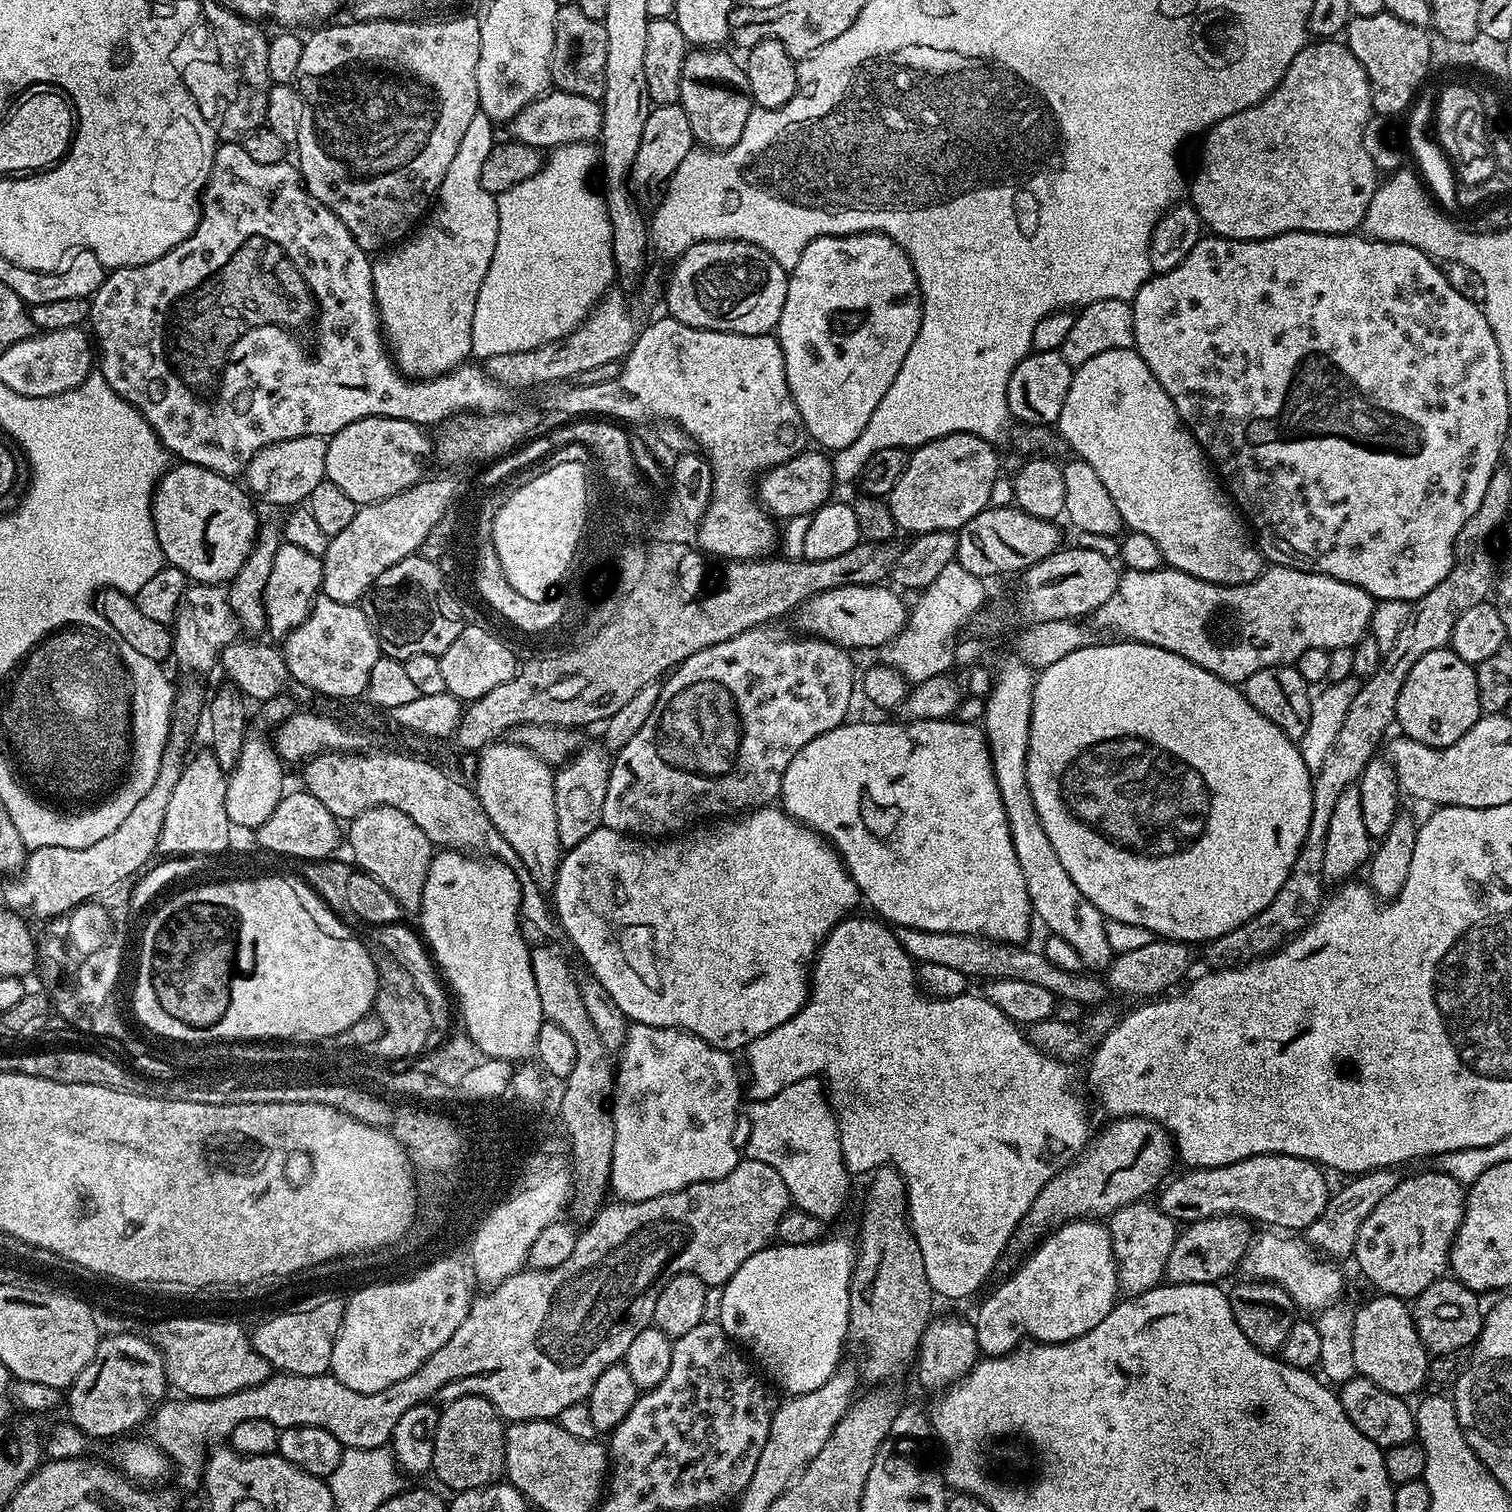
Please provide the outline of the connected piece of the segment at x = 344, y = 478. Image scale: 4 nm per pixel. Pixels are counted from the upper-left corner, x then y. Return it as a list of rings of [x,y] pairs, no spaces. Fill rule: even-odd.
[[[367,416],[350,422],[327,437],[324,475],[330,483],[338,486],[338,490],[346,490],[357,506],[373,504],[405,492],[421,479],[420,456],[428,452],[424,432],[419,424],[389,416]]]

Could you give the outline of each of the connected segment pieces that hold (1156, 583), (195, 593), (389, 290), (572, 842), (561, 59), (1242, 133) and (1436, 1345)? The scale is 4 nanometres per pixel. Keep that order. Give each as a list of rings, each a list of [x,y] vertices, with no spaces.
[[[1161,566],[1145,572],[1125,571],[1117,579],[1114,594],[1094,613],[1097,629],[1117,632],[1117,637],[1138,644],[1153,644],[1170,650],[1202,670],[1210,670],[1227,684],[1243,685],[1250,674],[1279,664],[1295,665],[1302,650],[1352,648],[1369,631],[1374,601],[1366,590],[1338,578],[1319,576],[1297,568],[1268,566],[1246,584],[1215,584],[1194,578],[1177,568]]]
[[[193,583],[182,594],[182,602],[178,602],[176,619],[170,625],[172,634],[172,656],[176,664],[188,676],[204,676],[212,667],[217,667],[220,651],[227,644],[237,643],[241,635],[240,624],[232,613],[232,607],[228,601],[225,589],[215,584]]]
[[[478,110],[474,118],[470,118],[470,126],[466,126],[466,134],[458,144],[458,154],[454,154],[450,170],[446,170],[446,178],[442,178],[434,211],[419,225],[420,233],[417,236],[409,235],[403,242],[389,247],[379,257],[381,260],[377,259],[372,265],[372,298],[379,327],[382,332],[384,328],[384,336],[389,344],[387,347],[397,369],[414,380],[432,380],[435,376],[444,376],[461,367],[467,361],[464,359],[472,356],[474,302],[478,302],[482,278],[486,278],[490,258],[494,256],[498,232],[496,196],[484,190],[479,181],[482,164],[494,145],[492,128],[494,122],[485,112]]]
[[[581,749],[571,760],[555,771],[555,813],[557,815],[558,838],[561,849],[573,848],[600,823],[602,802],[605,801],[606,786],[609,785],[611,761],[600,751]]]
[[[574,2],[556,9],[551,83],[561,92],[603,101],[606,90],[606,30],[603,23],[582,14]]]
[[[1331,38],[1317,39],[1315,42],[1305,44],[1304,49],[1297,54],[1294,62],[1286,70],[1280,85],[1269,96],[1264,97],[1255,108],[1247,108],[1228,116],[1215,127],[1208,129],[1203,137],[1204,153],[1200,156],[1200,169],[1197,170],[1196,177],[1193,180],[1191,177],[1190,180],[1190,192],[1192,188],[1190,203],[1200,215],[1201,225],[1209,233],[1225,236],[1227,240],[1268,240],[1272,236],[1281,236],[1287,232],[1328,232],[1331,236],[1355,233],[1363,221],[1378,185],[1376,179],[1378,170],[1370,154],[1366,154],[1364,145],[1364,131],[1373,115],[1372,91],[1368,75],[1362,62],[1358,62],[1358,58],[1354,58],[1354,54],[1348,49],[1347,43]]]
[[[1441,1278],[1426,1286],[1422,1294],[1415,1296],[1410,1308],[1416,1333],[1425,1350],[1436,1357],[1460,1352],[1463,1348],[1464,1351],[1471,1349],[1480,1336],[1480,1327],[1484,1325],[1486,1315],[1485,1309],[1480,1309],[1480,1300],[1477,1293],[1471,1292],[1455,1278]]]

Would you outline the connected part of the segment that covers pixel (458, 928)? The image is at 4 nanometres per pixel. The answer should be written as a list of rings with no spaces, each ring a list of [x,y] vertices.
[[[440,850],[433,855],[420,899],[418,928],[447,987],[454,996],[456,991],[460,999],[460,1012],[464,1015],[463,1027],[479,1051],[488,1058],[517,1062],[535,1049],[538,1030],[545,1023],[538,986],[534,980],[530,944],[524,941],[524,932],[520,929],[522,880],[516,877],[518,874],[515,869],[503,864],[501,860],[488,858],[483,864],[472,856],[475,855],[464,850]]]

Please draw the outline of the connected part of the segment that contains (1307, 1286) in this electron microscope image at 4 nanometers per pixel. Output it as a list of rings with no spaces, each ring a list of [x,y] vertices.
[[[1280,1236],[1253,1239],[1242,1261],[1242,1268],[1248,1271],[1249,1277],[1283,1286],[1297,1309],[1305,1308],[1316,1314],[1335,1301],[1332,1299],[1340,1290],[1340,1272],[1332,1264],[1323,1264],[1319,1260],[1321,1257],[1307,1243],[1297,1240],[1283,1240]]]

